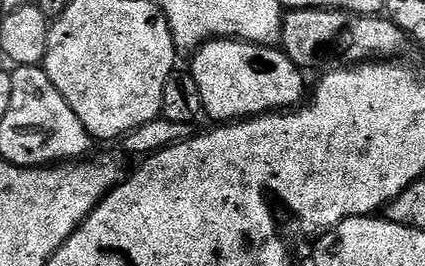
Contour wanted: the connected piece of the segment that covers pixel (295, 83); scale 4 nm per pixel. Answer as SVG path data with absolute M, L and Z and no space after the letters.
M216 38L203 43L192 58L195 59L189 65L189 73L201 88L204 115L215 124L290 110L304 101L309 90L303 83L304 71L289 60L283 49L275 46L242 42L240 38Z

